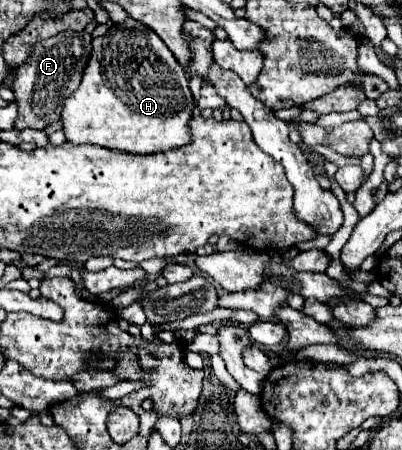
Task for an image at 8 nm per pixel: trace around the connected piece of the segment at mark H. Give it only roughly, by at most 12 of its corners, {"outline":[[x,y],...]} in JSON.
{"outline":[[154,30],[92,40],[60,122],[72,144],[190,142],[194,98]]}

